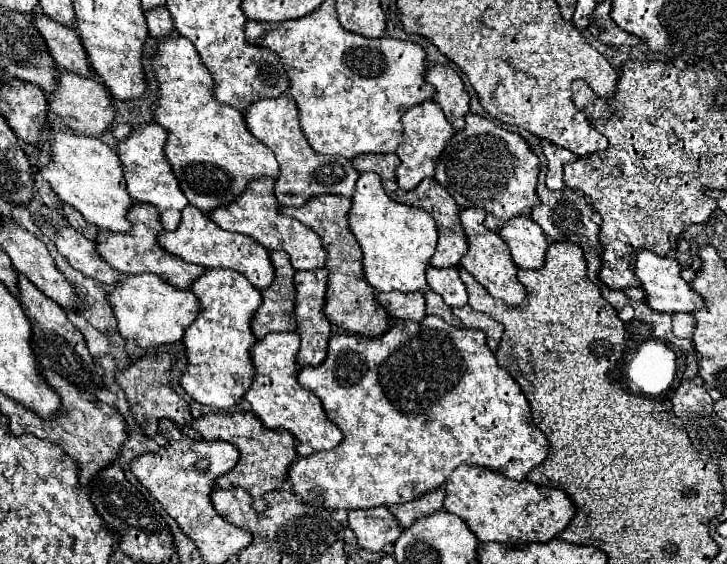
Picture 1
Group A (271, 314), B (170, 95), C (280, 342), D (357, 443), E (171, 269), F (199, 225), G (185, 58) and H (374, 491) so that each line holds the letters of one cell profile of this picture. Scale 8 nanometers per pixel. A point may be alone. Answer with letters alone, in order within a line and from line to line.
A
B G
C
D H
E
F

